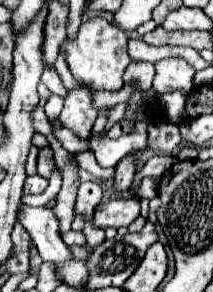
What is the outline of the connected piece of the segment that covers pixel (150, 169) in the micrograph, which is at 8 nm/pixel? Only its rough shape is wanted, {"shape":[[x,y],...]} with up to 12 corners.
{"shape":[[154,155],[136,172],[131,187],[144,177],[162,177],[174,164],[172,155]]}

